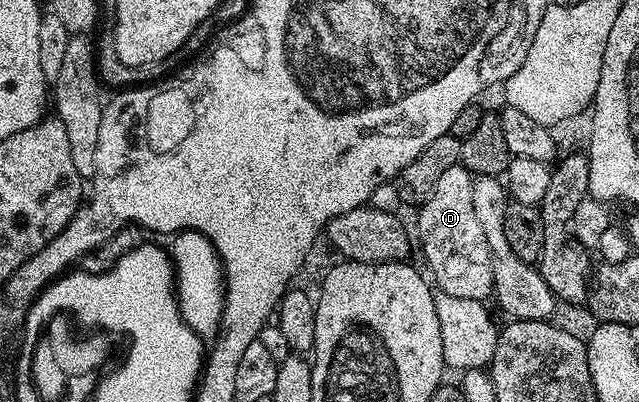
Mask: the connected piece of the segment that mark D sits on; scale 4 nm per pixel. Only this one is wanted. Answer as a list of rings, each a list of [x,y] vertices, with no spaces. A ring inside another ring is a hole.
[[[460,163],[443,171],[435,191],[431,191],[431,199],[420,206],[415,237],[421,240],[421,253],[433,272],[432,284],[440,292],[459,299],[485,301],[494,296],[493,260],[471,200],[473,178],[474,174]]]

